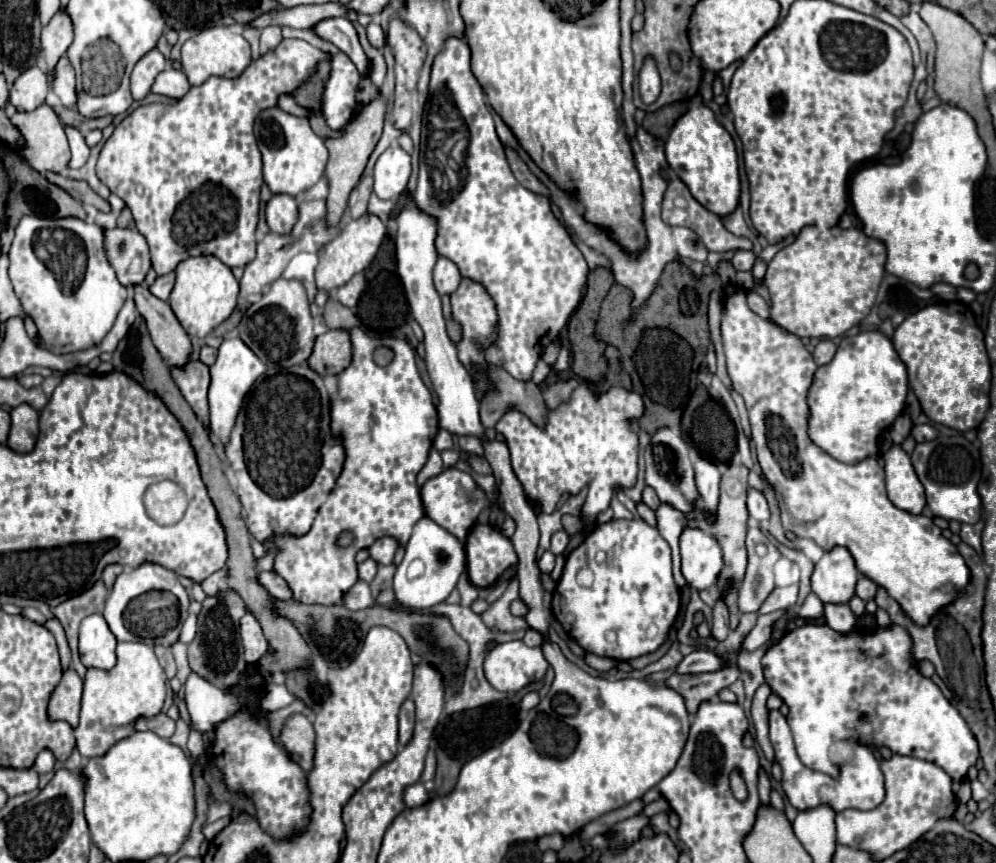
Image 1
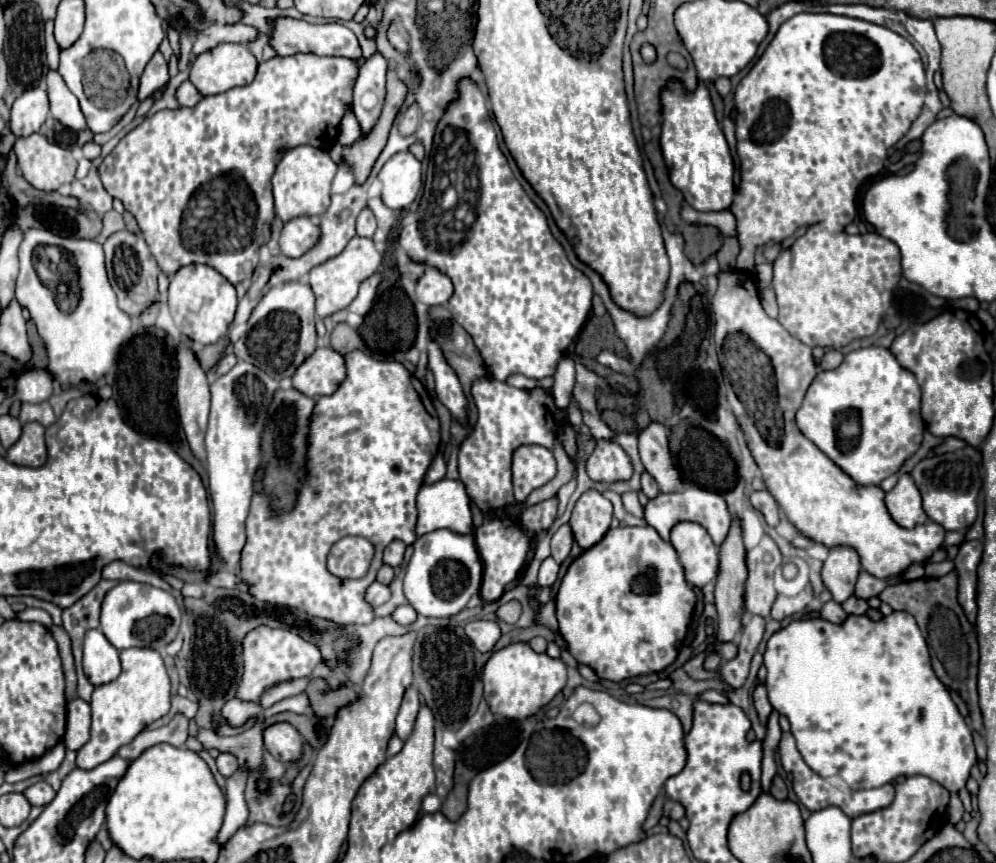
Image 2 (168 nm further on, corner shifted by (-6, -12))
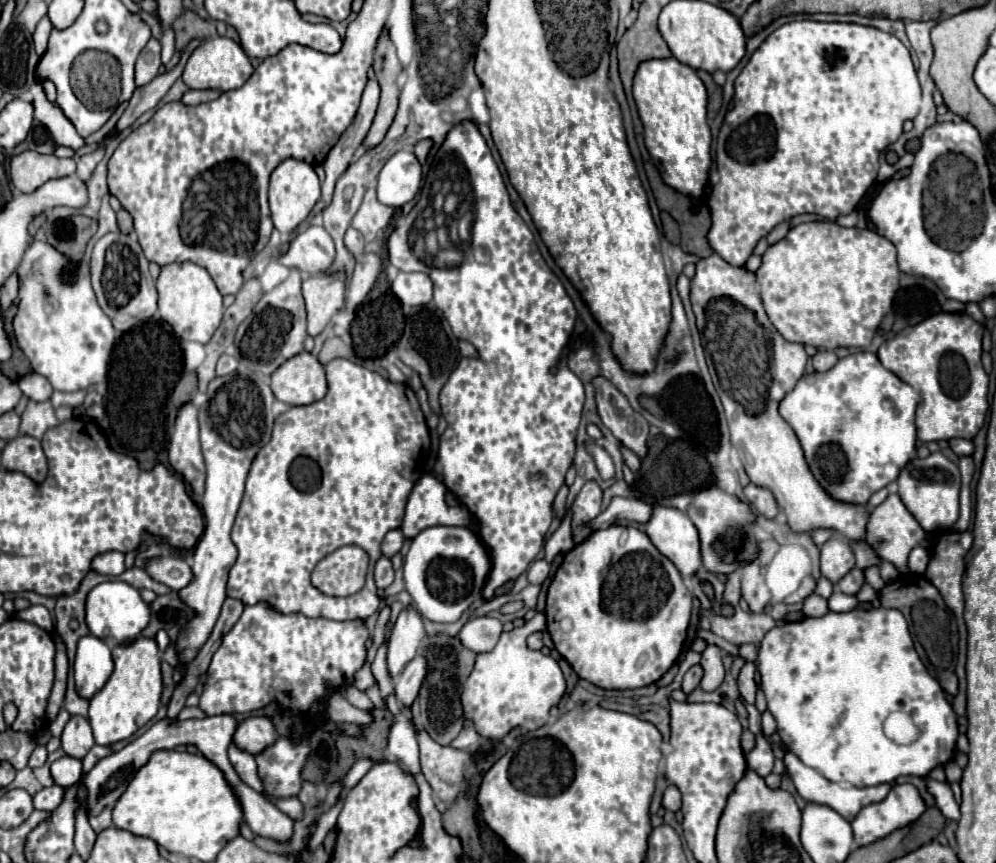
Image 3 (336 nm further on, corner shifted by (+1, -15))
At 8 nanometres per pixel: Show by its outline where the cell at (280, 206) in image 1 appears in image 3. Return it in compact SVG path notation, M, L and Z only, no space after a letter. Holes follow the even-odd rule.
M323 227L301 229L291 241L287 251L279 253L277 261L285 267L299 269L303 273L323 273L335 257L335 245Z

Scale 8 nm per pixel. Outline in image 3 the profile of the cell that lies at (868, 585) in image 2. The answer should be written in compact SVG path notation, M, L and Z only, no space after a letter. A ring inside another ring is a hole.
M855 567L855 569L851 569L851 571L849 571L841 581L839 581L837 589L843 591L843 593L847 593L847 595L857 595L859 589L863 587L863 583L865 583L863 571L861 571L859 567Z

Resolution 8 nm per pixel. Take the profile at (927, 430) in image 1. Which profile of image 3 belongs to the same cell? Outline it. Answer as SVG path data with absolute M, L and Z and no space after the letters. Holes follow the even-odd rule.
M951 439L951 441L949 441L949 447L951 447L953 453L957 453L959 457L973 453L973 443L967 441L967 439Z

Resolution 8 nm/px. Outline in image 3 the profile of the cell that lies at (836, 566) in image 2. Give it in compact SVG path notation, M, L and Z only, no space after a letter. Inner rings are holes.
M831 537L821 547L821 575L837 585L855 567L851 545L841 537Z

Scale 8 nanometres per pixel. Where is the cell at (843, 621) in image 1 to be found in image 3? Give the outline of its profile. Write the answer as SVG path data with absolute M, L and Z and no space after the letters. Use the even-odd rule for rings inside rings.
M809 595L803 603L803 613L807 617L821 617L821 615L827 615L829 613L829 607L827 607L827 599L819 597L819 595Z

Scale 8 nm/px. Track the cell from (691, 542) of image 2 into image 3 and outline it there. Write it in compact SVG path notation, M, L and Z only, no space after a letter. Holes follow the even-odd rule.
M655 505L647 523L647 535L653 545L673 561L683 577L691 577L701 569L701 541L697 527L693 527L693 521L681 509Z

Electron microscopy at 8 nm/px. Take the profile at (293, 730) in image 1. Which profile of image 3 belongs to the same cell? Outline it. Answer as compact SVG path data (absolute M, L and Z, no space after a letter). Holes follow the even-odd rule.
M247 717L239 723L233 741L247 753L259 755L265 747L271 747L277 741L277 731L267 717Z

